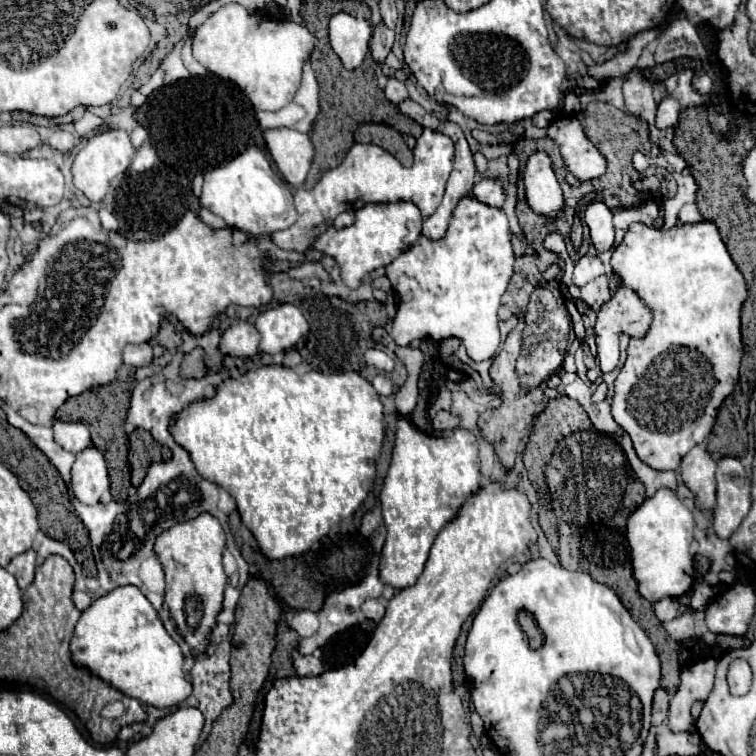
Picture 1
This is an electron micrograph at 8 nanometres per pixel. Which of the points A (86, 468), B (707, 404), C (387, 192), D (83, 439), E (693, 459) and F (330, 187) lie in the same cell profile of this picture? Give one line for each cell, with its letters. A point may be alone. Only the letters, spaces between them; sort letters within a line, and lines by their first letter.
A
B
C F
D
E

